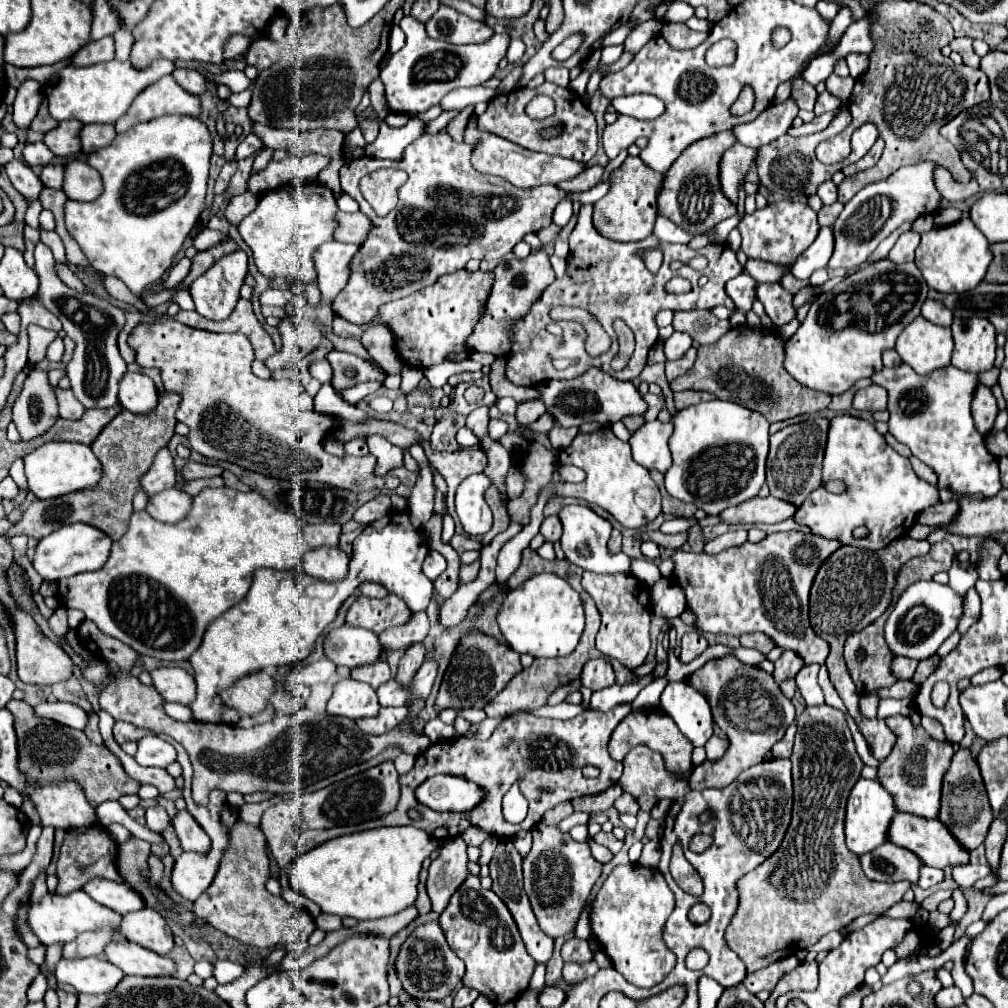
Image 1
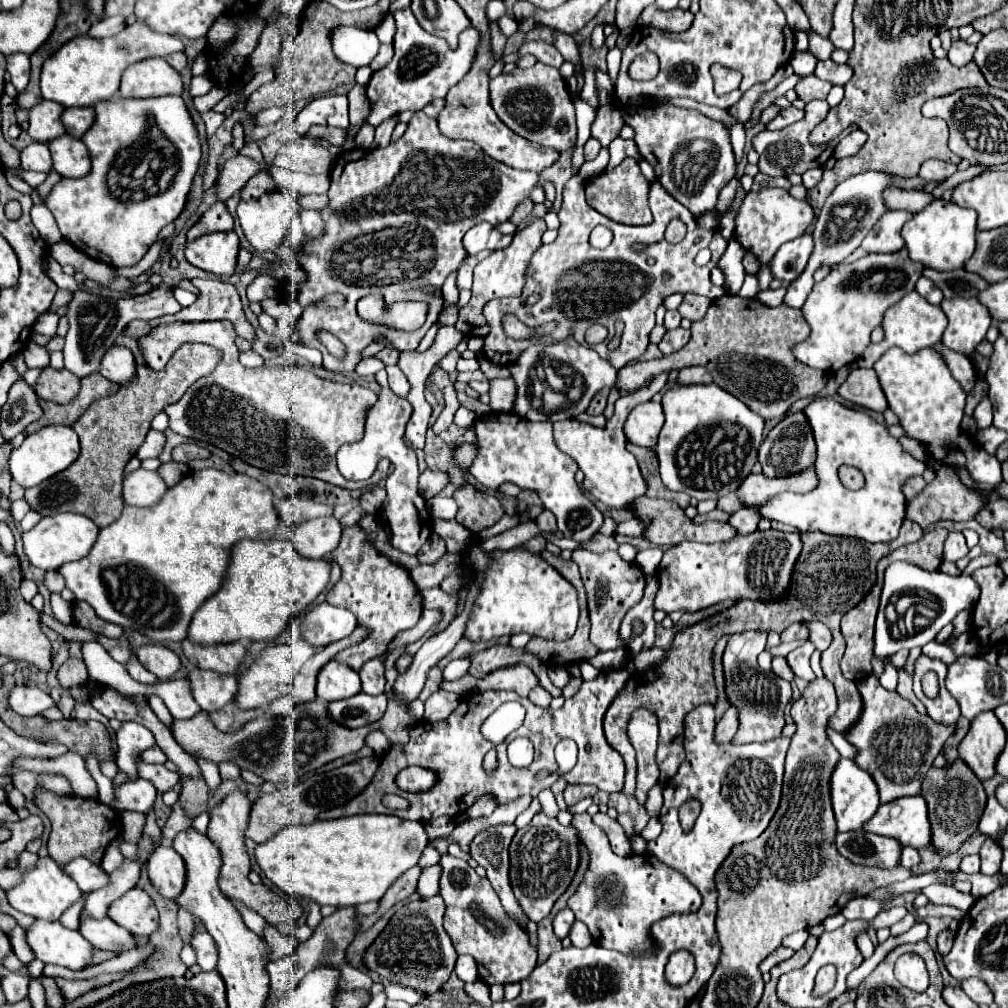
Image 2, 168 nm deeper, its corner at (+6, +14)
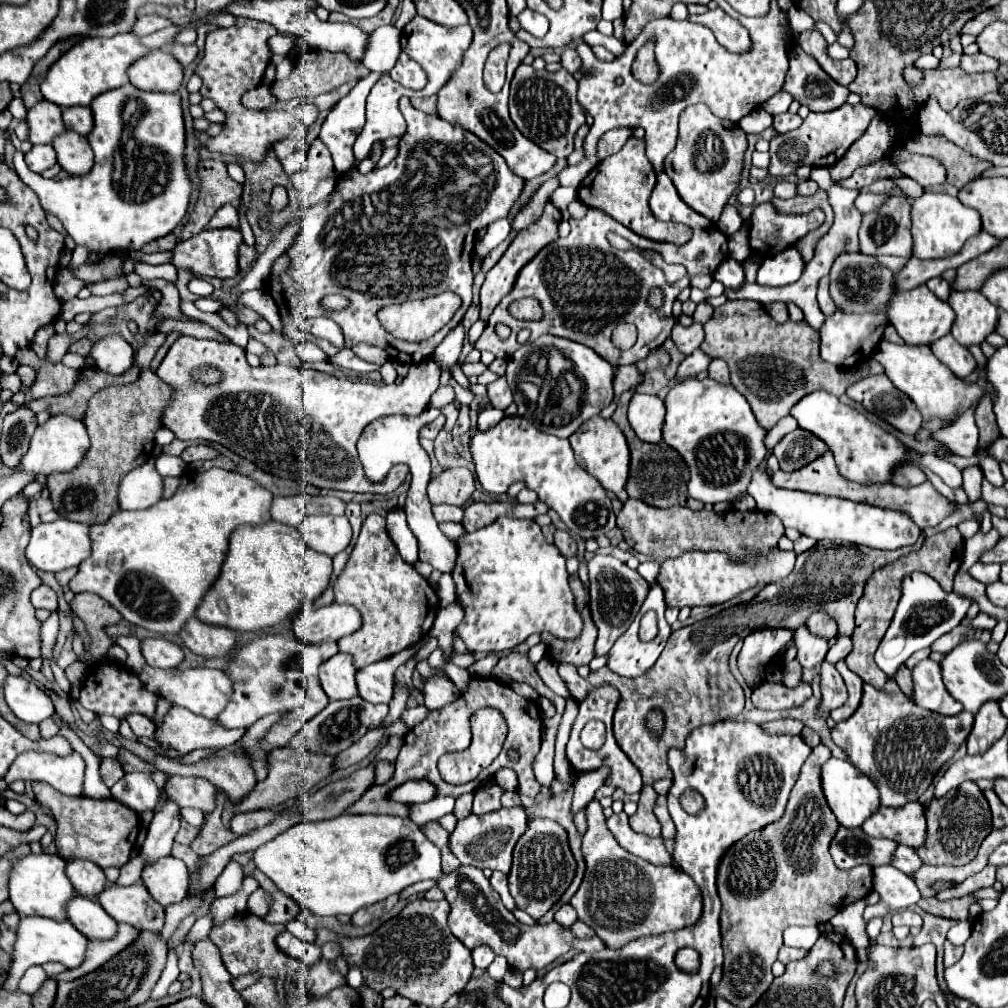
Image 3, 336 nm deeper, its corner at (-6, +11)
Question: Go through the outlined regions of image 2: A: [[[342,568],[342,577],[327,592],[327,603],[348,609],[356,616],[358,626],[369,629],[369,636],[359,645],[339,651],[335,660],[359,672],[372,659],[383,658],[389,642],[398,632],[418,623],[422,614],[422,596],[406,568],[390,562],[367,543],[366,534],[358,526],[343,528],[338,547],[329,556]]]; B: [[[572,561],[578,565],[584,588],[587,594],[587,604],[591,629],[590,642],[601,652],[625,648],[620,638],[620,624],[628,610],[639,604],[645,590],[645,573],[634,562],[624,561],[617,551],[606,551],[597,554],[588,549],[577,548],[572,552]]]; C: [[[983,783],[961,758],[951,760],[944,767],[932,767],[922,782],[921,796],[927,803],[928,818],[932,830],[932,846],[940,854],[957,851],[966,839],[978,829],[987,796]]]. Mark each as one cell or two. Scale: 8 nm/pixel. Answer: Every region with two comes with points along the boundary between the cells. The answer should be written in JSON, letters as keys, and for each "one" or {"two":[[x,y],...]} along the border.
{"A":"one","B":"one","C":"one"}

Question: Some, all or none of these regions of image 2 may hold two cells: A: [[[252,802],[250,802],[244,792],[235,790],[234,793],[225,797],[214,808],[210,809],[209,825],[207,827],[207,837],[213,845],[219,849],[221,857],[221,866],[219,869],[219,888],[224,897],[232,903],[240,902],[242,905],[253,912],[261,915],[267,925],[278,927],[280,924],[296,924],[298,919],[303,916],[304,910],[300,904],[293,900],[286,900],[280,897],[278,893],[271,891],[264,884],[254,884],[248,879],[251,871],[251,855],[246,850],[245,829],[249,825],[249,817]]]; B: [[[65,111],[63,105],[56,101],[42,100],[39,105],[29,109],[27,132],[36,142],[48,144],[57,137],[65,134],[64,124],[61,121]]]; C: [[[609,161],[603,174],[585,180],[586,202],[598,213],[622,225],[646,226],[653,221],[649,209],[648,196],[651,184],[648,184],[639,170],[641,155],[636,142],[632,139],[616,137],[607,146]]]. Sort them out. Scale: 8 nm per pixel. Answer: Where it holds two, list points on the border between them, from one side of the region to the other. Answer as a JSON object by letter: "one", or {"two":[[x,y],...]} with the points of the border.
{"A":"one","B":"one","C":{"two":[[638,162],[631,157],[626,157],[618,165],[604,172]]}}

